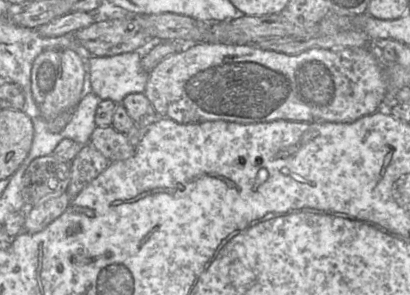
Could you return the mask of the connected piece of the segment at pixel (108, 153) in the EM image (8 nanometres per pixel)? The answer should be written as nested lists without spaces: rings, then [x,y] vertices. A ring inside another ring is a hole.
[[[112,126],[98,127],[93,130],[90,143],[109,162],[116,162],[130,157],[140,141],[143,130],[134,126],[129,132],[120,133]]]

